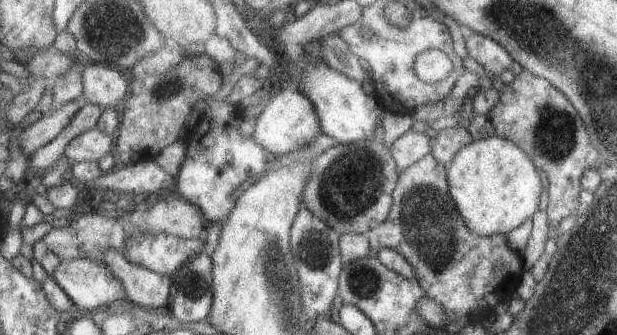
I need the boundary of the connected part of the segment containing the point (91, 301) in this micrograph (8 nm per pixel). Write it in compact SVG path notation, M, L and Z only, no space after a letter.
M85 258L61 259L62 264L55 269L52 277L63 290L74 307L90 312L106 309L111 303L127 298L127 289L108 267L98 260Z

